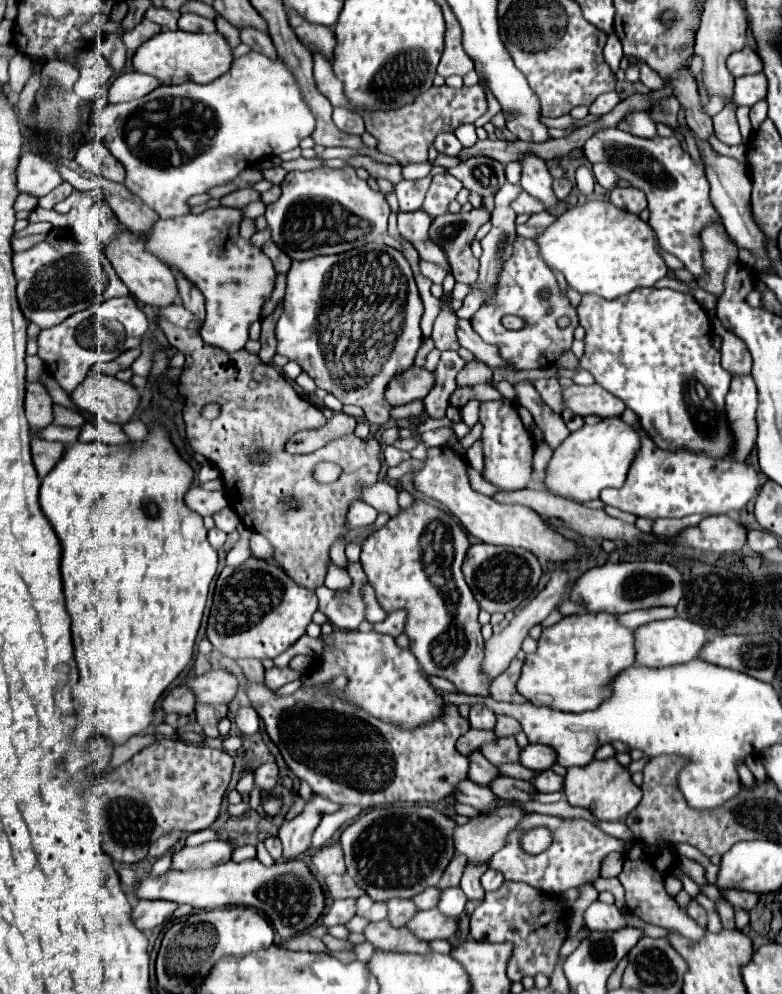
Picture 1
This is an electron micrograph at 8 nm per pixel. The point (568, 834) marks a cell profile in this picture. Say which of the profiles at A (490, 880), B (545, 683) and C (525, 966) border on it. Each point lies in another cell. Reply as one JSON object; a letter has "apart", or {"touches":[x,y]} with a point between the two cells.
{"A":{"touches":[498,871]},"B":"apart","C":{"touches":[532,886]}}

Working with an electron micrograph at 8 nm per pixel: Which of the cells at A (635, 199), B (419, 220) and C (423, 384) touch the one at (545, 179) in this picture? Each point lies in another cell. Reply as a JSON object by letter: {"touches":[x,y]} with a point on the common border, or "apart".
{"A":"apart","B":"apart","C":"apart"}

